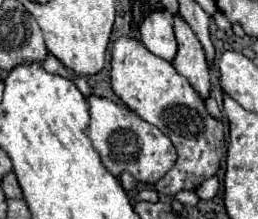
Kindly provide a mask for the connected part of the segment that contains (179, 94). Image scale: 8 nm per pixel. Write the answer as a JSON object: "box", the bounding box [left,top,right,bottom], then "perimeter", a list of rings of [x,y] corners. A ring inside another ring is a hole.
{"box":[110,37,224,195],"perimeter":[[[120,37],[112,47],[110,83],[126,107],[168,135],[178,151],[174,167],[154,185],[158,193],[174,195],[182,189],[196,189],[202,181],[210,179],[218,171],[222,159],[224,125],[206,111],[204,99],[192,89],[188,79],[174,69],[172,63],[150,53],[138,39]]]}

